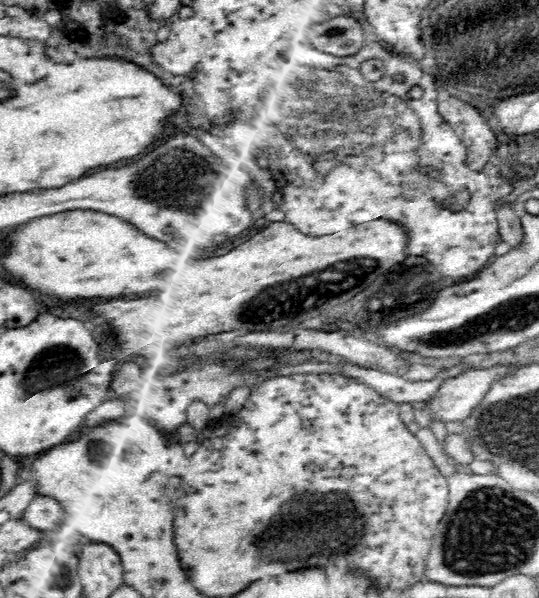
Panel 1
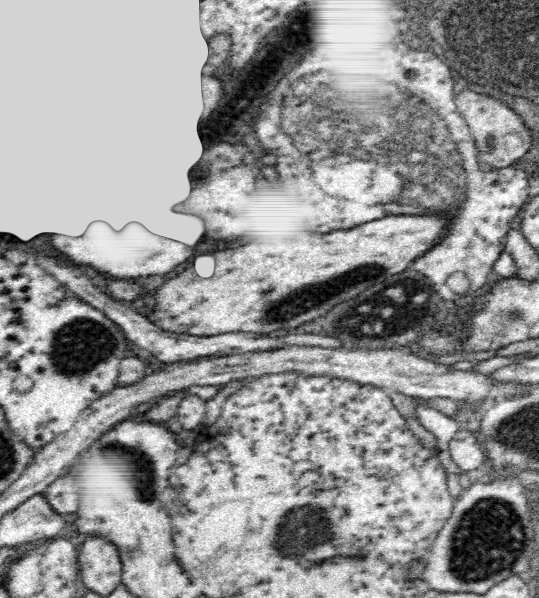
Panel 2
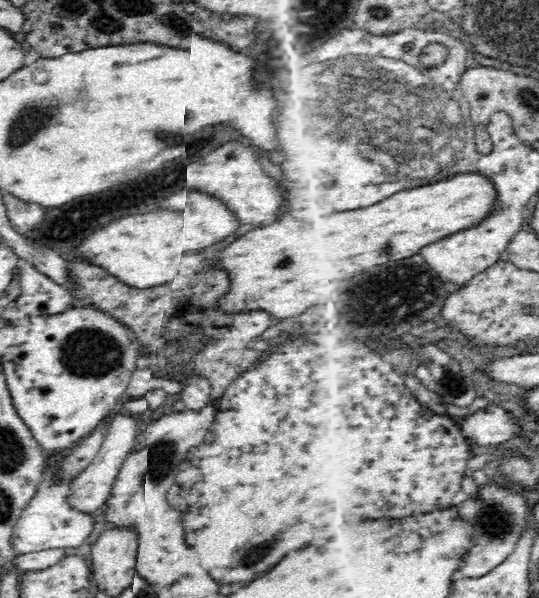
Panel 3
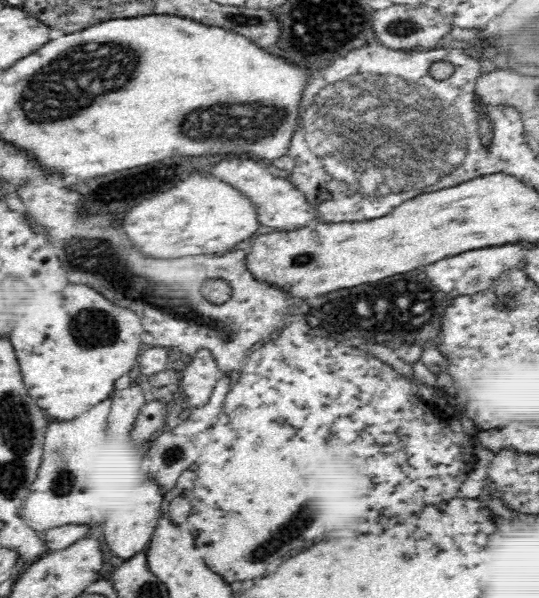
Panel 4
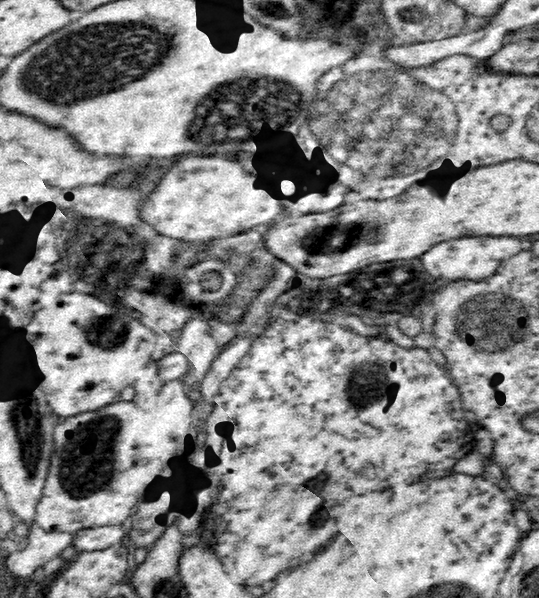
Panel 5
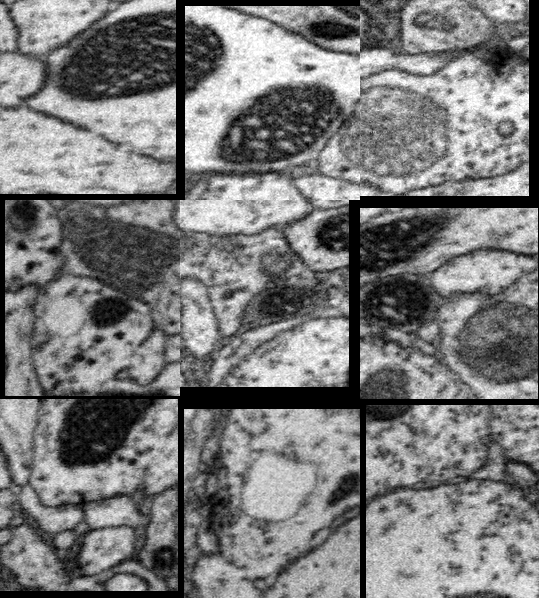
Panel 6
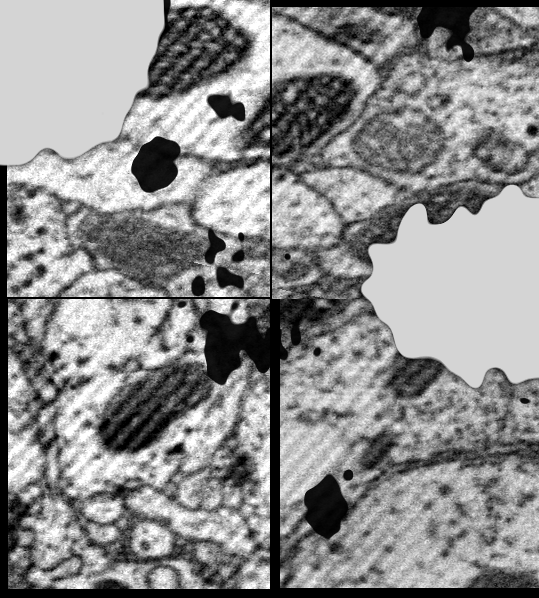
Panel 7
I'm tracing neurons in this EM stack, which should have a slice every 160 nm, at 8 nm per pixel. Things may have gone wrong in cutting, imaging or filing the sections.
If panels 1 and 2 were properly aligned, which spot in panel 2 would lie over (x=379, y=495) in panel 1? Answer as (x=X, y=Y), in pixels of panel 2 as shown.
(x=368, y=505)

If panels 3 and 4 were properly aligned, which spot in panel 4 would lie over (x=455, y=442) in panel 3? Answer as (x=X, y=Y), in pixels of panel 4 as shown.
(x=456, y=458)

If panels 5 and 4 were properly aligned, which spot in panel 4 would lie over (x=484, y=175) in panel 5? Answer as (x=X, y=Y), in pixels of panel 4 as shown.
(x=492, y=186)

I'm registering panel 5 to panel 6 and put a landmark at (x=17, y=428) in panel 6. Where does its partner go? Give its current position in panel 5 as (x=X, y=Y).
(x=27, y=447)

